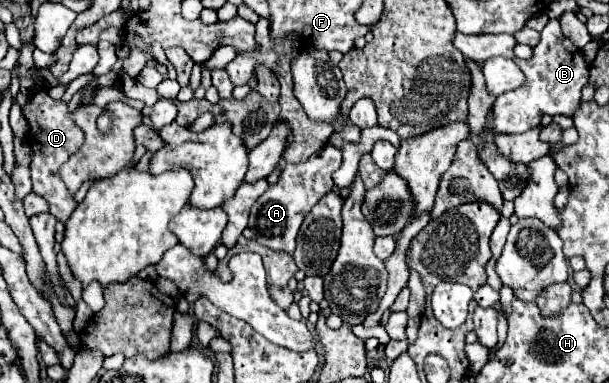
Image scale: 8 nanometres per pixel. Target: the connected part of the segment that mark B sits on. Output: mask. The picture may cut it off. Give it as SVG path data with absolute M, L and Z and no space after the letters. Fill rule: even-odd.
M549 20L541 32L541 42L533 48L531 60L517 60L517 66L527 76L527 82L513 90L497 96L493 104L493 128L497 134L517 134L531 130L541 124L541 116L565 114L573 116L581 102L581 88L589 80L589 64L583 58L583 52L561 34L559 20Z

